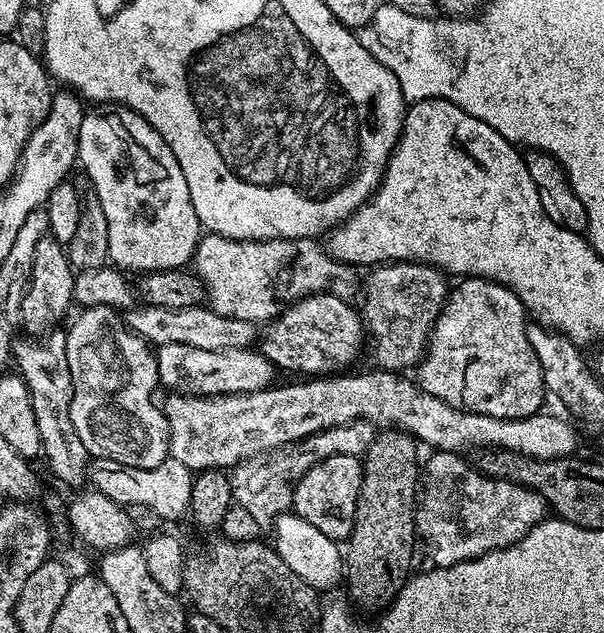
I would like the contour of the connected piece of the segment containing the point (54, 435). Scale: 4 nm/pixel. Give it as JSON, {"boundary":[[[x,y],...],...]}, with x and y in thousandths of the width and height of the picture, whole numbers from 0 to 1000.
{"boundary":[[[99,521],[75,524],[65,534],[28,536],[20,547],[23,575],[30,580],[30,591],[43,603],[50,616],[50,635],[56,641],[56,660],[63,665],[63,692],[66,694],[66,712],[70,727],[79,731],[79,739],[106,765],[132,774],[141,769],[146,749],[149,722],[142,705],[136,705],[136,692],[129,692],[129,679],[123,679],[123,667],[116,667],[116,635],[123,622],[116,578],[109,572],[109,547],[106,545],[108,526]]]}

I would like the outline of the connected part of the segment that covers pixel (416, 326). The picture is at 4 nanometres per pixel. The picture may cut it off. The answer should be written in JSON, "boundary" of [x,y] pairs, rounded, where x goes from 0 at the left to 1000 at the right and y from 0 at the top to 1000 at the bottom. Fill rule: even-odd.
{"boundary":[[[637,414],[618,422],[609,444],[601,444],[599,455],[609,460],[609,476],[599,487],[599,499],[606,507],[606,524],[613,532],[613,543],[623,548],[623,569],[631,583],[639,588],[667,589],[669,581],[687,583],[694,577],[709,534],[715,528],[715,517],[722,507],[715,502],[715,419],[687,414]]]}

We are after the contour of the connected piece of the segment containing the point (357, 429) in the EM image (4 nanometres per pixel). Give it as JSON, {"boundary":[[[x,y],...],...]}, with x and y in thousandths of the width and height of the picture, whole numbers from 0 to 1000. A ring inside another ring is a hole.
{"boundary":[[[589,664],[583,670],[568,670],[566,675],[546,675],[536,681],[522,682],[518,687],[523,692],[523,708],[517,708],[517,720],[510,720],[510,708],[503,708],[503,698],[510,701],[507,694],[497,695],[487,701],[477,701],[474,706],[452,709],[445,716],[435,714],[434,717],[424,717],[424,733],[411,733],[411,739],[399,739],[396,733],[391,735],[397,742],[397,752],[391,752],[391,758],[381,758],[386,795],[412,807],[430,829],[449,829],[459,815],[467,810],[475,810],[483,803],[483,773],[487,763],[497,758],[500,749],[503,749],[507,742],[520,738],[520,735],[536,727],[540,722],[598,722],[606,714],[611,701],[618,697],[621,684],[621,671],[616,671],[609,665]]]}

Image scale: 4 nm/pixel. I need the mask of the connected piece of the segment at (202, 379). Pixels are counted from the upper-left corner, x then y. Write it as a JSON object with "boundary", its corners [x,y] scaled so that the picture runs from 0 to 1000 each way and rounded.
{"boundary":[[[267,543],[257,551],[265,607],[306,626],[382,626],[430,619],[452,605],[454,578],[416,548],[381,553],[328,553],[328,547]]]}

